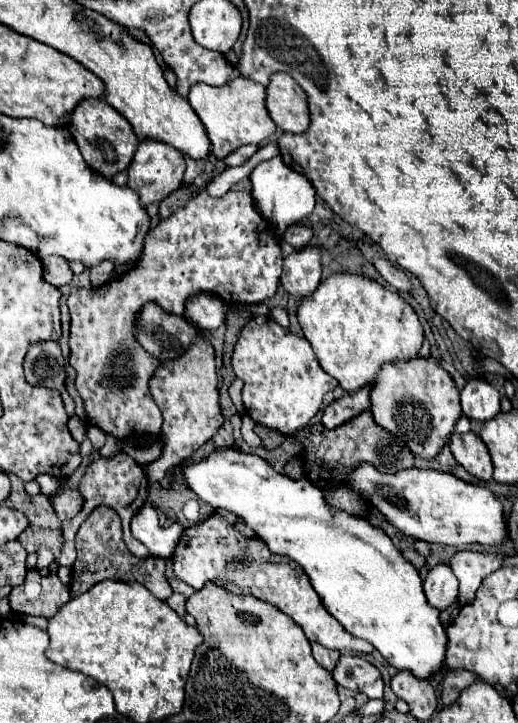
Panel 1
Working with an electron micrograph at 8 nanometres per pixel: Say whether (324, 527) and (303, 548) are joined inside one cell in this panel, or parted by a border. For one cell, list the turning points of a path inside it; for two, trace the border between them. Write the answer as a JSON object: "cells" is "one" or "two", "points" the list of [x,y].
{"cells":"one","points":[[316,540]]}

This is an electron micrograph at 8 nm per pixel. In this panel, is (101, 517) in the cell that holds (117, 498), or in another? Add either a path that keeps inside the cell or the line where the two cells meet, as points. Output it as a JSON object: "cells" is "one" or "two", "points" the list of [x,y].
{"cells":"two","points":[[76,548],[75,537],[80,526],[97,507],[103,505],[115,509],[120,515],[123,539],[127,548]]}

